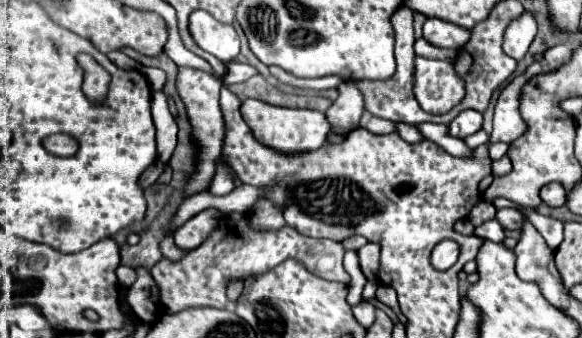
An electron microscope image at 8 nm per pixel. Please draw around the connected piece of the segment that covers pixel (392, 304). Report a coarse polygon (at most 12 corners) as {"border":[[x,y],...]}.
{"border":[[379,285],[375,296],[394,313],[400,312],[397,293]]}

